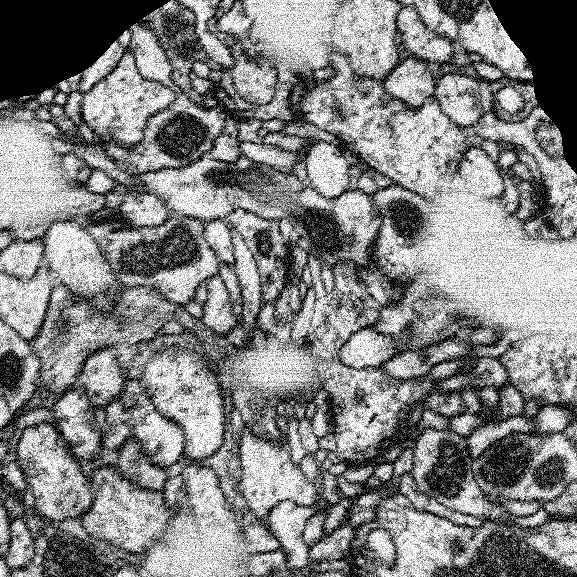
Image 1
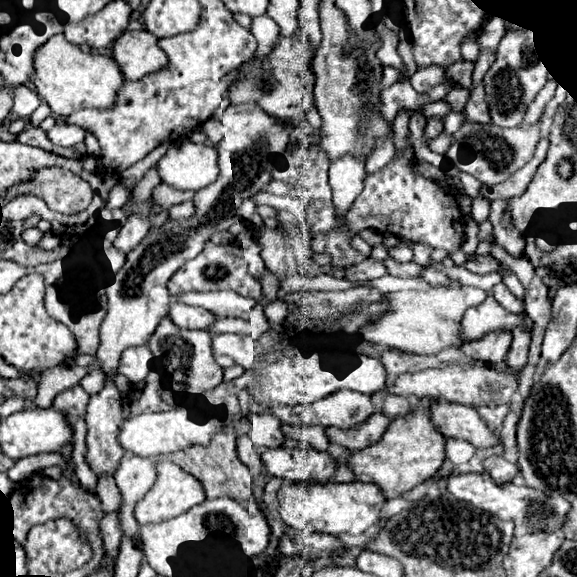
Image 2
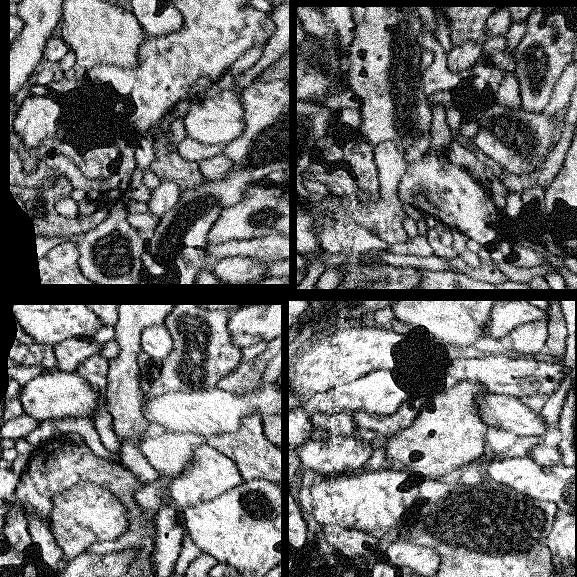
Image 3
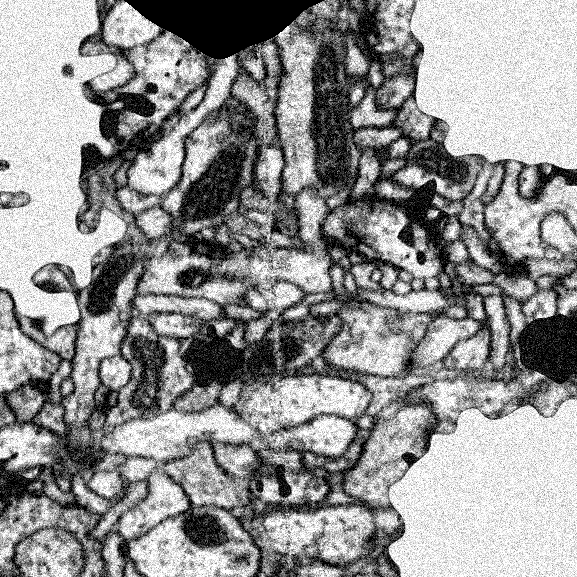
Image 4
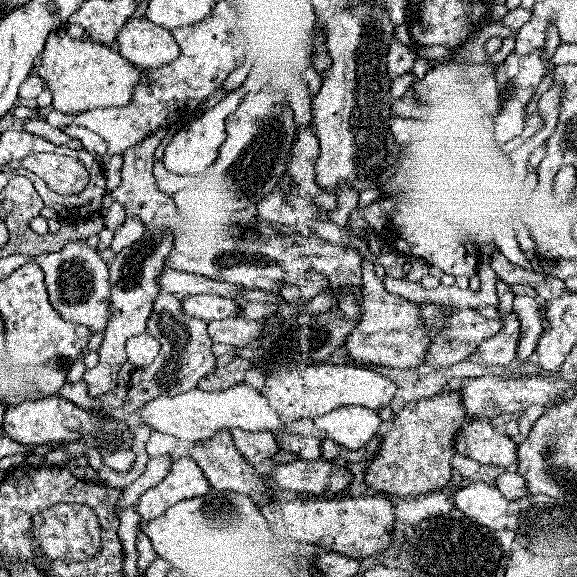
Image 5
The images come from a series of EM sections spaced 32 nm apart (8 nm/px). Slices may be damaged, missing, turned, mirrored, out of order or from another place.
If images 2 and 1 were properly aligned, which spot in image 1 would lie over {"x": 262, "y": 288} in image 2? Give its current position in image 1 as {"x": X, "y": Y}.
{"x": 255, "y": 315}

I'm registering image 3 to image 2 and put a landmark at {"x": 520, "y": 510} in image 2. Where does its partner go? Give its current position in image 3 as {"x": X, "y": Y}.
{"x": 562, "y": 492}

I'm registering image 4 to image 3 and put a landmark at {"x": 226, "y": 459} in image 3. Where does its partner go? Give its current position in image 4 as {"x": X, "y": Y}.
{"x": 173, "y": 484}

